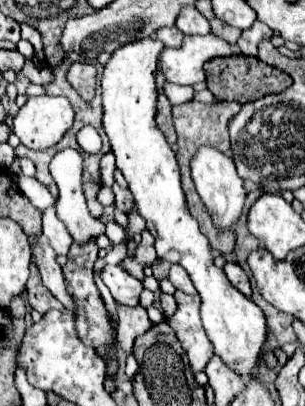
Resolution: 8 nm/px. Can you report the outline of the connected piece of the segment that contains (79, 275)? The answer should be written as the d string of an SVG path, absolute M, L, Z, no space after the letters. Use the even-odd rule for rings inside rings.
M90 241L90 245L72 245L70 253L68 253L68 263L62 267L62 271L64 271L64 279L66 279L66 291L70 293L70 297L74 299L74 305L76 305L74 321L76 321L78 339L82 343L86 343L88 347L96 349L98 355L102 355L102 359L106 361L106 375L110 379L116 379L116 371L118 371L118 359L114 355L116 331L114 331L114 321L108 315L108 309L100 297L100 291L92 279L92 265L96 259L98 259L98 245L94 241Z

